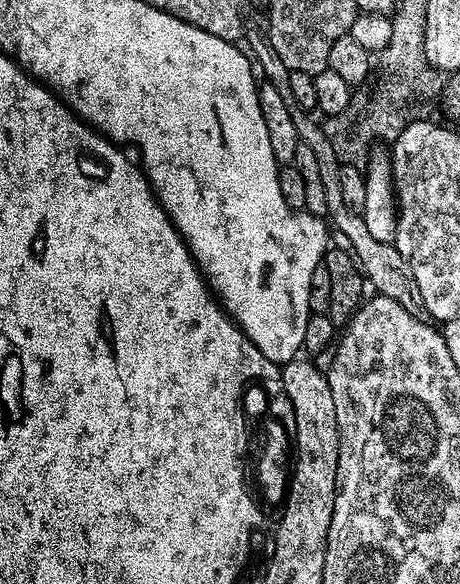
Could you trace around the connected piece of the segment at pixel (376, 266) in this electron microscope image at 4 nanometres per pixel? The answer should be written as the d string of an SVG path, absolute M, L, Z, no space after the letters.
M251 32L248 34L247 42L249 41L251 45L250 54L260 71L265 75L264 79L268 84L276 89L277 93L281 94L281 99L285 103L285 107L289 110L289 117L293 118L293 125L296 126L297 135L299 137L299 142L309 146L309 150L315 154L317 160L317 166L321 173L321 185L325 189L325 201L327 202L327 215L329 216L330 222L333 224L335 222L335 227L337 230L343 234L342 242L346 244L352 255L355 256L355 261L359 265L359 270L363 272L366 282L371 283L375 286L374 290L380 295L385 297L393 297L393 301L397 301L397 305L401 305L405 309L409 309L409 313L413 317L417 317L421 320L426 320L428 318L427 310L425 305L421 301L421 289L417 289L417 281L413 281L413 273L411 272L411 266L405 261L405 257L401 257L401 253L395 247L394 243L386 243L385 241L373 241L373 236L369 233L369 228L365 225L362 214L360 212L354 211L353 209L345 209L345 200L341 198L341 169L343 168L343 163L341 162L340 152L336 151L335 144L333 140L323 132L322 126L318 122L316 124L311 119L313 118L307 111L303 110L298 106L293 98L291 92L289 77L290 71L288 67L282 64L281 59L277 57L277 53L272 49L272 45L269 39L265 38L260 32L259 34Z

